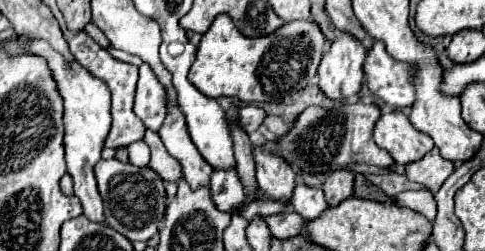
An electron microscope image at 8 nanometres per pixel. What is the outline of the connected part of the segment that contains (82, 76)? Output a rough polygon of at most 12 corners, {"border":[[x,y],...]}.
{"border":[[44,40],[64,100],[64,158],[90,222],[104,222],[92,168],[110,130],[110,90]]}

